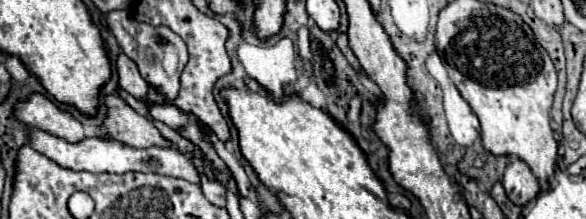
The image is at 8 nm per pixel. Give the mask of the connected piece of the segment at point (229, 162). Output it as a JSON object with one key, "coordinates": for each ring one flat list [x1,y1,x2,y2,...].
{"coordinates":[[212,131,209,132,209,135,213,147,217,151,217,154,221,157,221,159,223,159,223,161,231,171,237,183,238,191,241,197,250,196,251,193,249,189,250,184,243,167,240,165,238,160,227,151,225,143,220,141]]}

